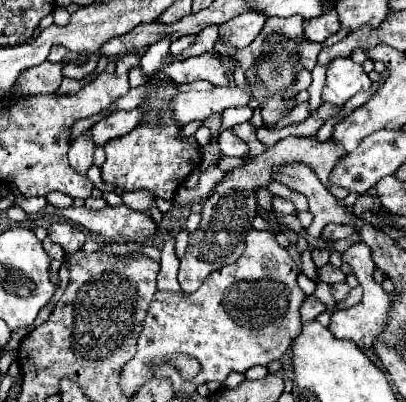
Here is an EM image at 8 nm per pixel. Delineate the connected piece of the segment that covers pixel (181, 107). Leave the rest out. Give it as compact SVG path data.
M216 87L212 91L176 93L170 99L170 109L174 121L178 125L186 125L190 121L206 119L212 113L222 113L228 107L242 107L248 103L248 99L250 99L250 87L248 89Z

